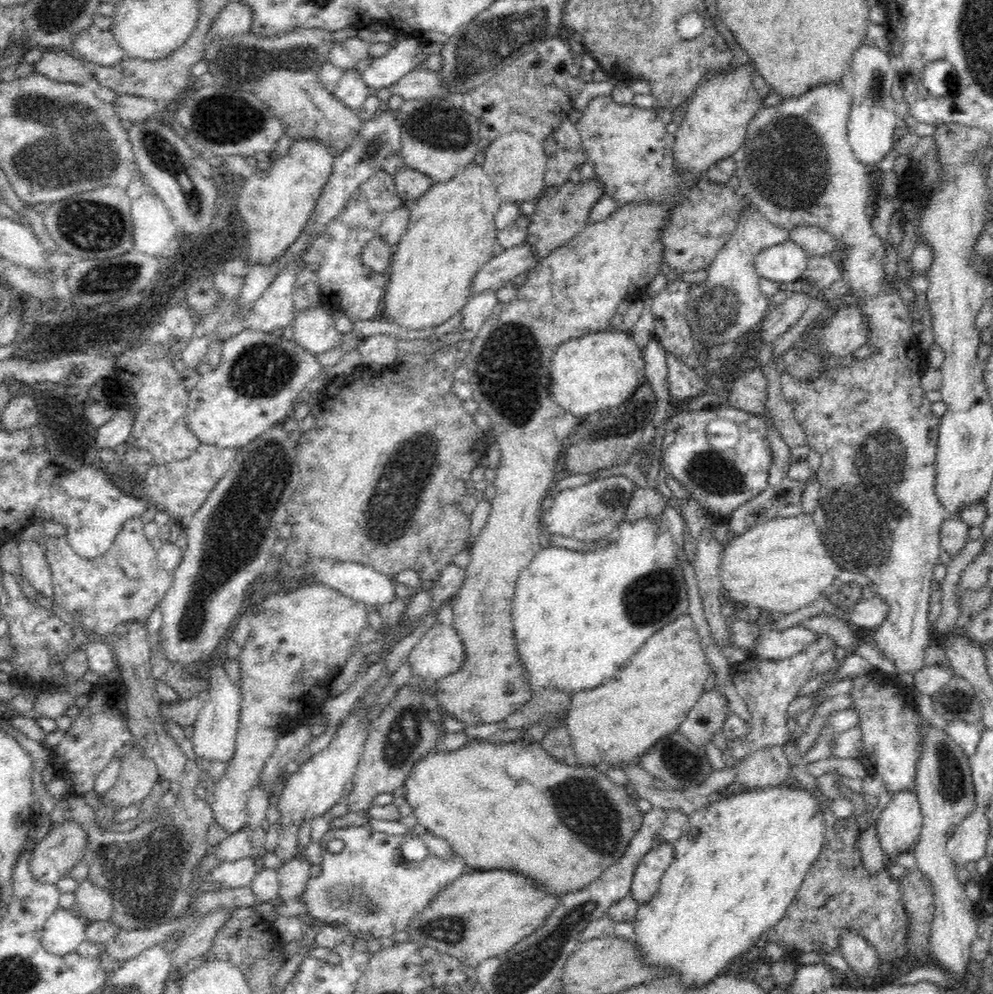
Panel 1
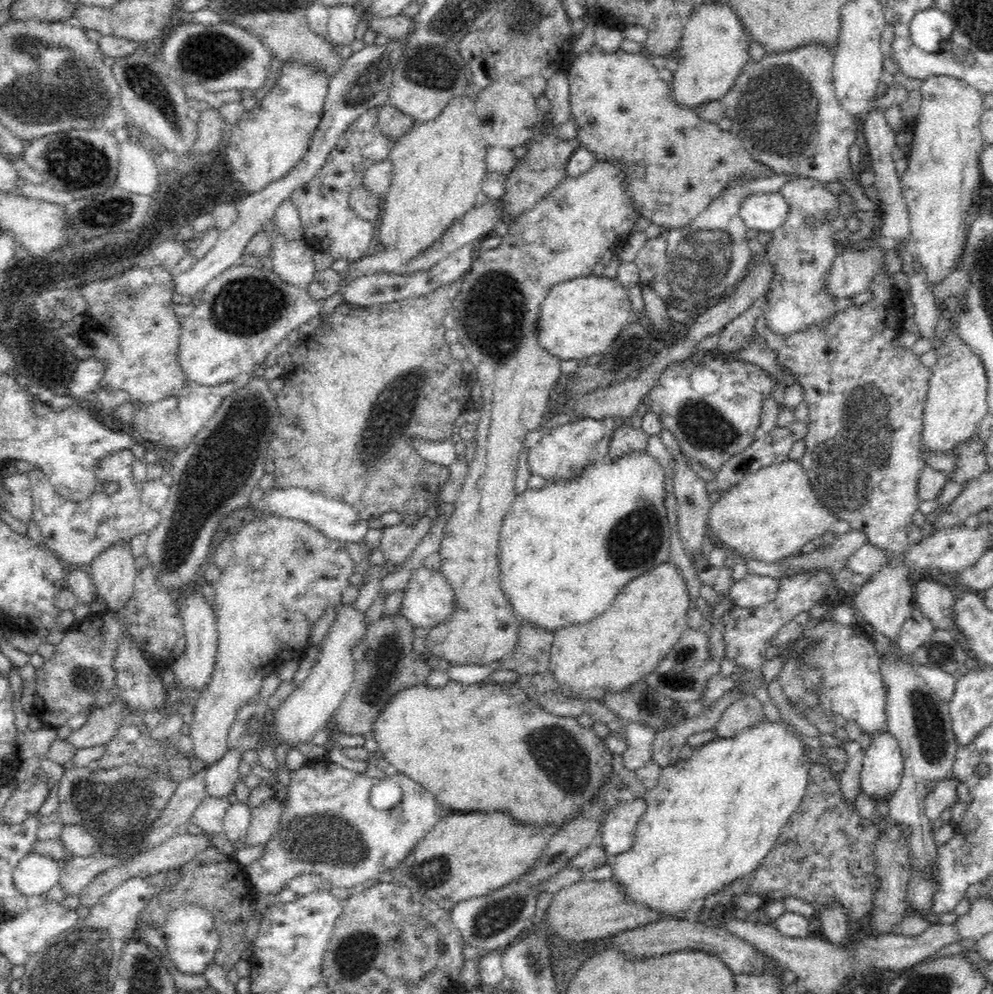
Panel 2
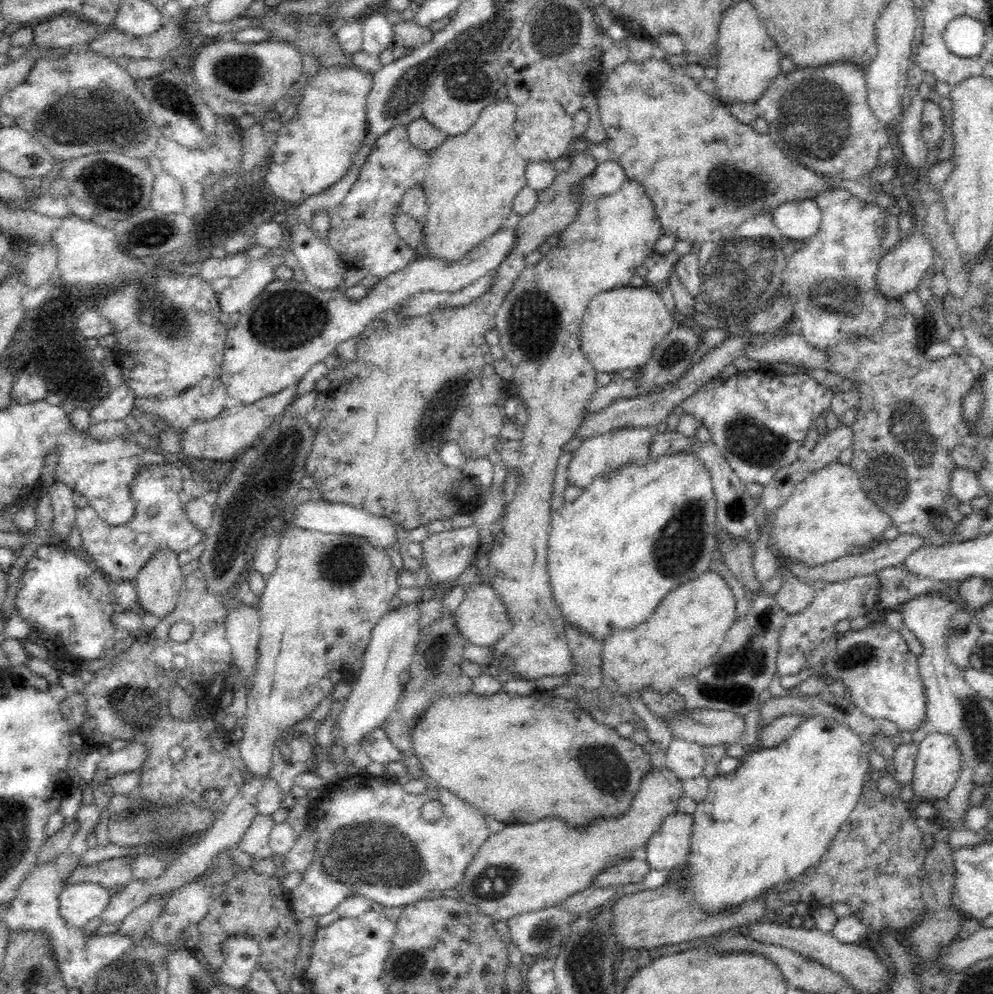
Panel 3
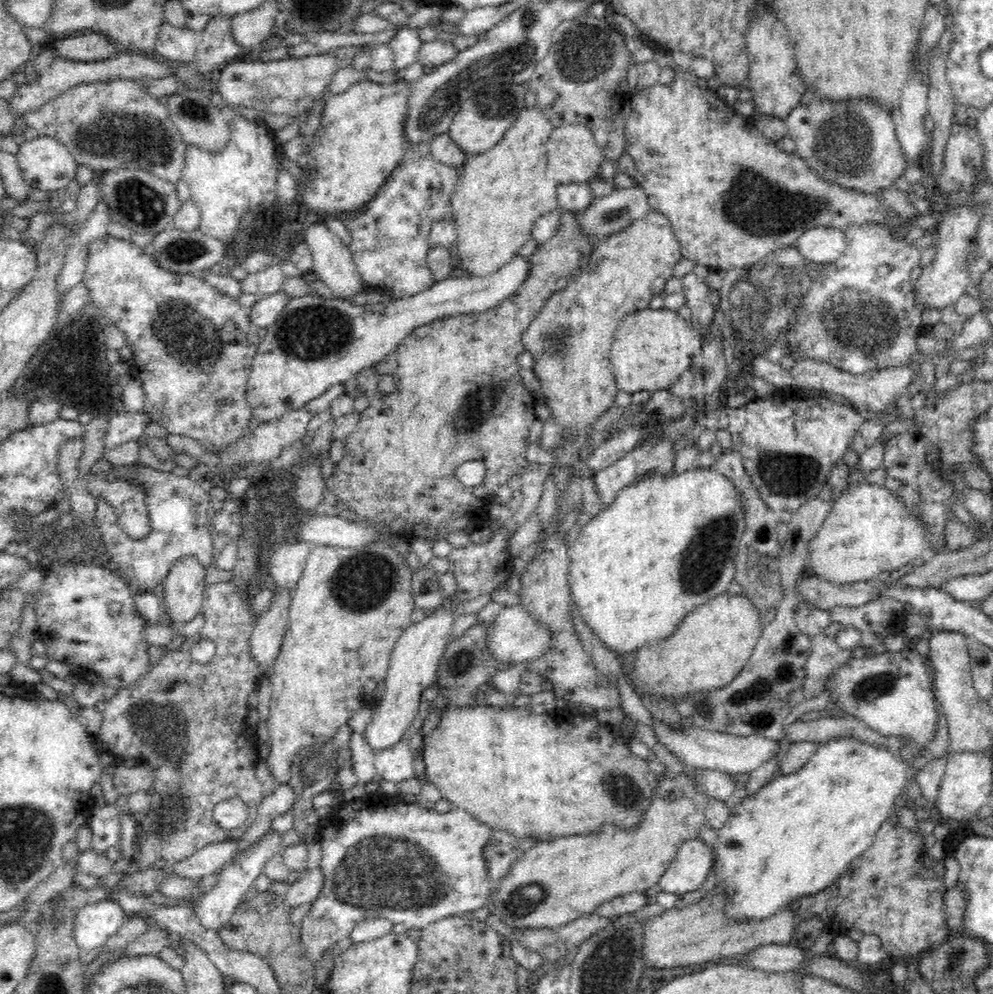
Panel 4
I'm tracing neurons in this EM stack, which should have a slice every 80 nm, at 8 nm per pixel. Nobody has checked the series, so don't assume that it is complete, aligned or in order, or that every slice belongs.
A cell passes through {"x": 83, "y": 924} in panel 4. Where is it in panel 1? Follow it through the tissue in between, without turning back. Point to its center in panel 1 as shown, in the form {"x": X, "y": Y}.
{"x": 63, "y": 932}

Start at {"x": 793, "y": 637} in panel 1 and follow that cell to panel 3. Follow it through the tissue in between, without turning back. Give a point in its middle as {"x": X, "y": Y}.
{"x": 795, "y": 596}

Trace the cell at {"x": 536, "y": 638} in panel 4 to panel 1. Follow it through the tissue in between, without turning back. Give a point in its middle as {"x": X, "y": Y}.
{"x": 442, "y": 654}

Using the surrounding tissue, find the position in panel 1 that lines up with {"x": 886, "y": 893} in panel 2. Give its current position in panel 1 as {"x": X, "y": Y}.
{"x": 911, "y": 941}

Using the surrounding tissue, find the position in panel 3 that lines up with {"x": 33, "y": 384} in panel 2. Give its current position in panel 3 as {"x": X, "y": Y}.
{"x": 74, "y": 407}

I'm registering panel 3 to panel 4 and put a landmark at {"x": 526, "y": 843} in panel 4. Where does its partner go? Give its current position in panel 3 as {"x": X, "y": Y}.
{"x": 506, "y": 822}

